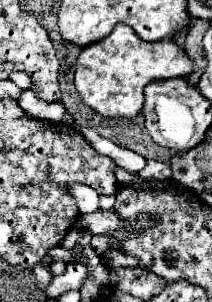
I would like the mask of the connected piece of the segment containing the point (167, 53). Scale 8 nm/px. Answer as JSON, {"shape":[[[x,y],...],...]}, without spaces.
{"shape":[[[119,23],[105,39],[95,41],[87,47],[83,47],[77,65],[75,65],[75,87],[87,107],[91,107],[95,113],[103,117],[133,117],[143,107],[143,87],[151,83],[153,79],[171,79],[171,77],[187,77],[193,71],[193,63],[189,61],[183,47],[179,47],[173,39],[161,39],[161,41],[143,41],[139,39],[129,25]]]}

